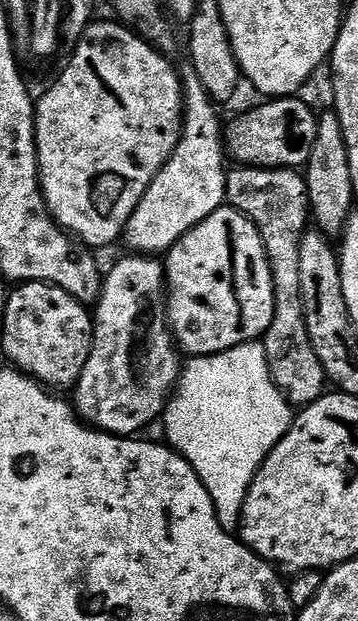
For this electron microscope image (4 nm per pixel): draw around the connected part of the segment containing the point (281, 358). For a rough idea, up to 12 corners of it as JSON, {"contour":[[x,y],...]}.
{"contour":[[234,167],[229,208],[260,231],[274,318],[264,338],[291,406],[328,382],[308,339],[300,243],[312,221],[297,169]]}

